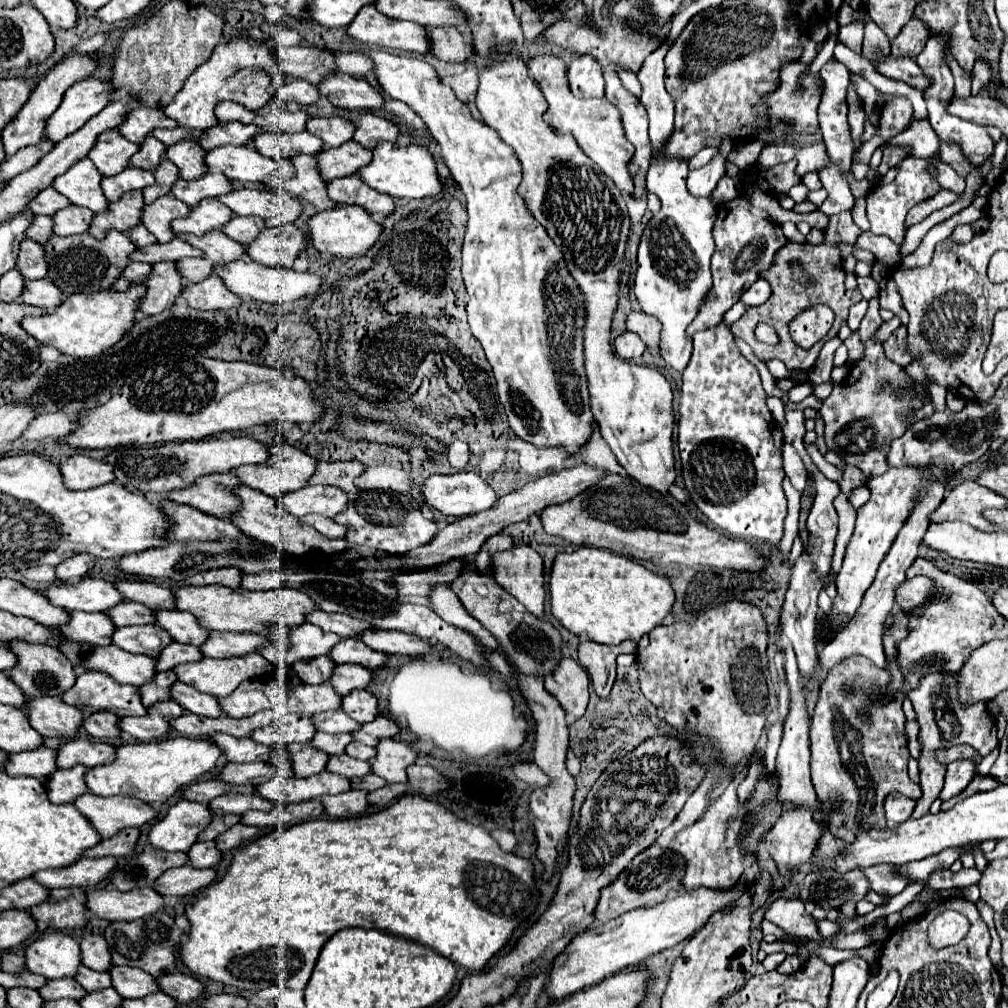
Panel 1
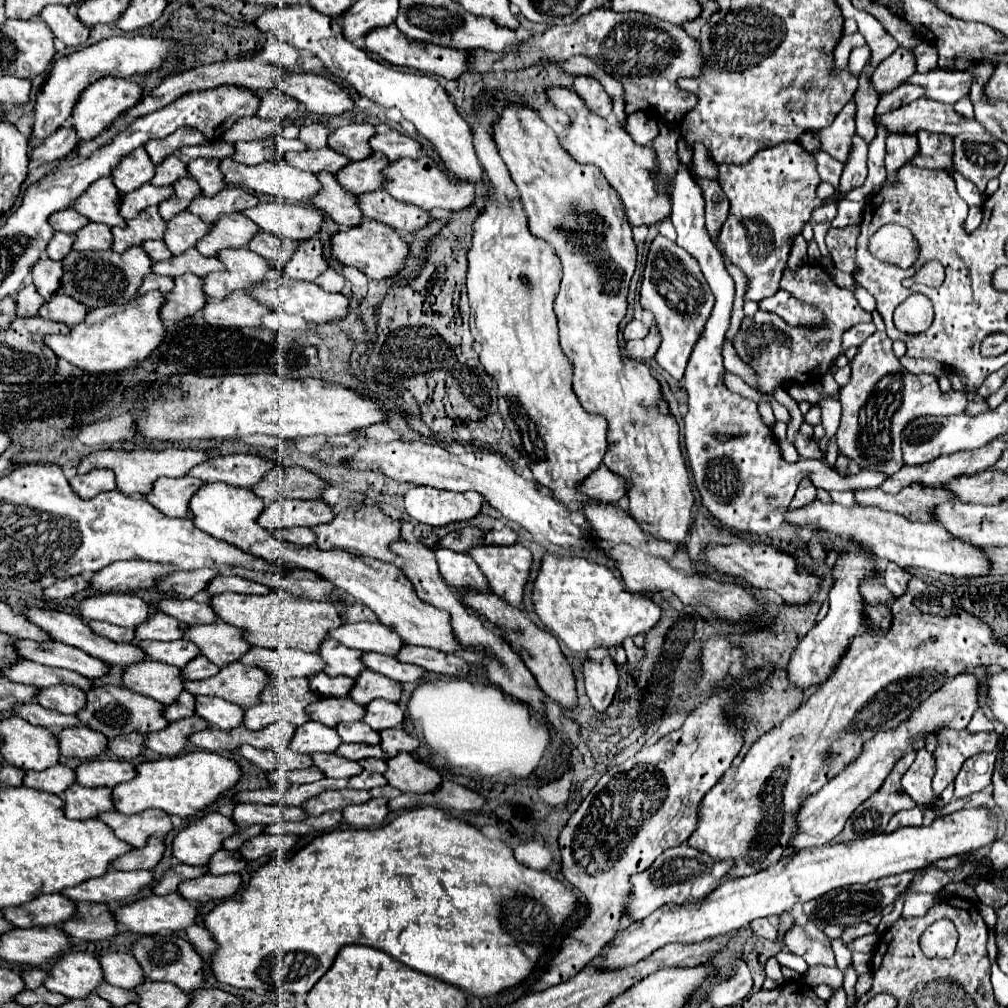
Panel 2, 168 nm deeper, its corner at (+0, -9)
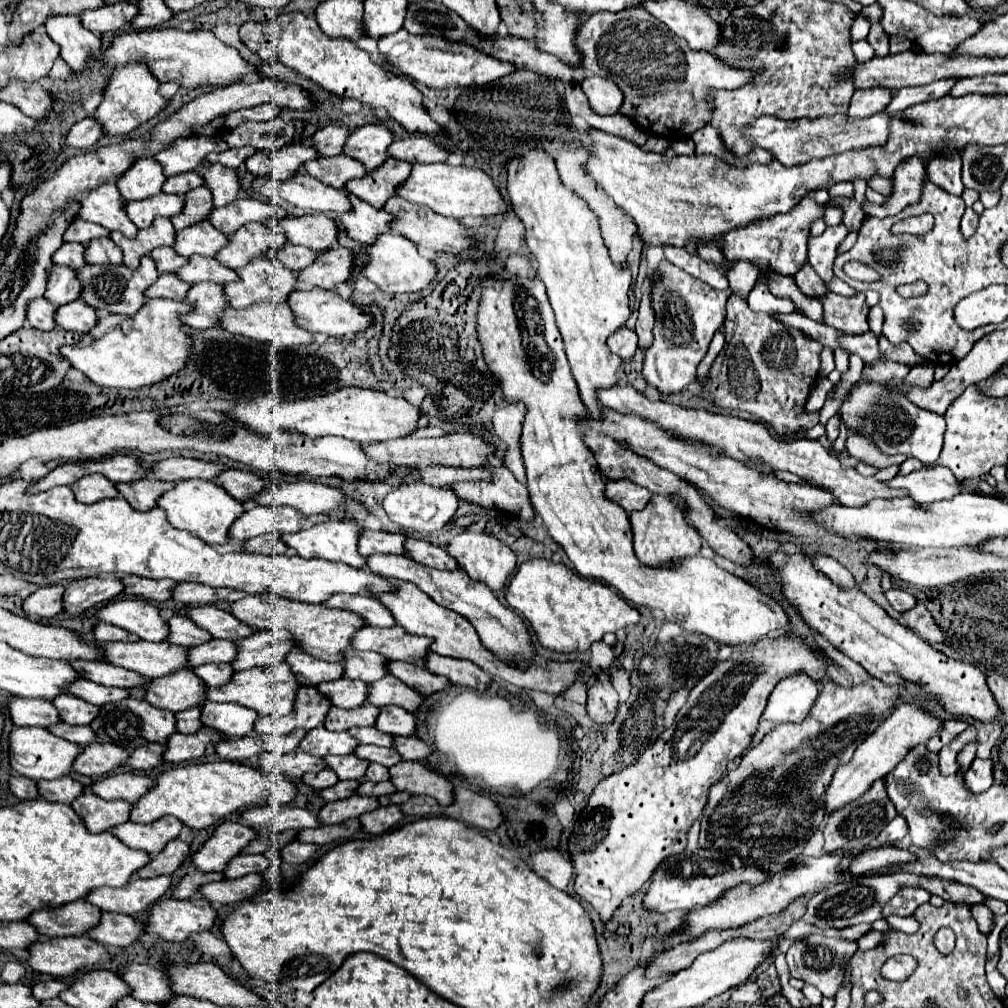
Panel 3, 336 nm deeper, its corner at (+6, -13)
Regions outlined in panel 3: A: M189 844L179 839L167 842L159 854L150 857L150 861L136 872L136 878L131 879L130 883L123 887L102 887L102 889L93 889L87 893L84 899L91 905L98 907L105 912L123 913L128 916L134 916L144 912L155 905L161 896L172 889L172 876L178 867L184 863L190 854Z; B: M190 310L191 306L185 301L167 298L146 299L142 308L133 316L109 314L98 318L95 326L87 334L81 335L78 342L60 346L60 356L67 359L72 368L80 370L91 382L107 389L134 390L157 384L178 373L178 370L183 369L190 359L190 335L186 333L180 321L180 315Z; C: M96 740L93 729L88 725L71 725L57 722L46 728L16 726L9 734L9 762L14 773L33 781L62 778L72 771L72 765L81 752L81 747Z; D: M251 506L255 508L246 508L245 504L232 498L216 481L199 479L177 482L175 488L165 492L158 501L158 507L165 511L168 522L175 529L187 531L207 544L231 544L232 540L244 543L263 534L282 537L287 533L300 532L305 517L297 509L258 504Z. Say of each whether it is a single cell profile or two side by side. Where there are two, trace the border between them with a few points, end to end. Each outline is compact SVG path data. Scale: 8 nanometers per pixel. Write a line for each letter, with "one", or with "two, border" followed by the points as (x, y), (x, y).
A: two, border (170, 875), (161, 874), (148, 878), (136, 878)
B: one
C: two, border (45, 729), (76, 743), (80, 747)
D: two, border (246, 508), (229, 527), (228, 535), (231, 540)

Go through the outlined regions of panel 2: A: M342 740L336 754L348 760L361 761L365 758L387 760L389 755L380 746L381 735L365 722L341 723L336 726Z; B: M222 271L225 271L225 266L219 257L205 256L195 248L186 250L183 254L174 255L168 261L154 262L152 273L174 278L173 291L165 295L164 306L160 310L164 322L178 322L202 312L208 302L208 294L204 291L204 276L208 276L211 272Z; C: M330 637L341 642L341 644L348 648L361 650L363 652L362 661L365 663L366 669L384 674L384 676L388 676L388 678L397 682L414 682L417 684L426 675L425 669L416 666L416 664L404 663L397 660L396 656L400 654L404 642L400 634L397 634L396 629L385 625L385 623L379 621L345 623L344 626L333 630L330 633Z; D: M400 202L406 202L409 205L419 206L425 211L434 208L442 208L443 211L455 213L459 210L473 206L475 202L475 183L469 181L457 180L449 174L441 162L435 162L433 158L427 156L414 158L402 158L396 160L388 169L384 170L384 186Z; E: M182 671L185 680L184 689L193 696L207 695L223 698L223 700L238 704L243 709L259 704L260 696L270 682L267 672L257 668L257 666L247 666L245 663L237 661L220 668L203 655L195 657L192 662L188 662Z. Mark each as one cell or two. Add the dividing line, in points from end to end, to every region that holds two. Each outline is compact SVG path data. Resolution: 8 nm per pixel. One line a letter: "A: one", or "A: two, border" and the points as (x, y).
A: two, border (342, 743), (364, 742), (379, 745)
B: two, border (203, 277), (188, 272), (174, 278)
C: two, border (363, 653), (365, 651), (376, 651), (395, 657)
D: one
E: two, border (220, 668), (217, 673), (205, 679), (187, 679), (185, 681)

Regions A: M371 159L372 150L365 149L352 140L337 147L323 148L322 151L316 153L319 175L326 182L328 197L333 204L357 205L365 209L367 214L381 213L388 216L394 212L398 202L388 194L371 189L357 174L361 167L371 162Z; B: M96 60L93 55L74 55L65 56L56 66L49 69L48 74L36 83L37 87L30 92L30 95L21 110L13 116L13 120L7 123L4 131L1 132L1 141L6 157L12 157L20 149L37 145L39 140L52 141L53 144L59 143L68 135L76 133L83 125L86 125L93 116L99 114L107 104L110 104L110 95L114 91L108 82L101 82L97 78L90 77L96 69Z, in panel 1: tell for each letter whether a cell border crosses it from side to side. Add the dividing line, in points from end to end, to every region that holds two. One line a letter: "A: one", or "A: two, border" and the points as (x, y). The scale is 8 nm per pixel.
A: two, border (356, 173), (338, 176), (326, 182)
B: two, border (89, 76), (77, 80), (63, 94), (57, 108), (46, 119), (43, 137)

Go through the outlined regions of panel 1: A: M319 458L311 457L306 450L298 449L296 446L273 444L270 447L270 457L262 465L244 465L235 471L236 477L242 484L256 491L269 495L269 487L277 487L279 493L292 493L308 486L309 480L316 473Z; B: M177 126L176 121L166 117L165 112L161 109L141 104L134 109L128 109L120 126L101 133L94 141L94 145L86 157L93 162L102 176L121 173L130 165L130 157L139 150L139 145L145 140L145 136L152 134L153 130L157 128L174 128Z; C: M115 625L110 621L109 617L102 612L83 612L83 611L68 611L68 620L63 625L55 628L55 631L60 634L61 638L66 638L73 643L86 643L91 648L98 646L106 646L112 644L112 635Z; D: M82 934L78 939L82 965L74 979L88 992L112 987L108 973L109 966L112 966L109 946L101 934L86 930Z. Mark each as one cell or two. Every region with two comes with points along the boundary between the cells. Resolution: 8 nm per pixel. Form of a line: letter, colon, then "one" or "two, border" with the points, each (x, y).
A: one
B: two, border (115, 128), (127, 139), (138, 145)
C: one
D: two, border (82, 965), (94, 970), (107, 972)

